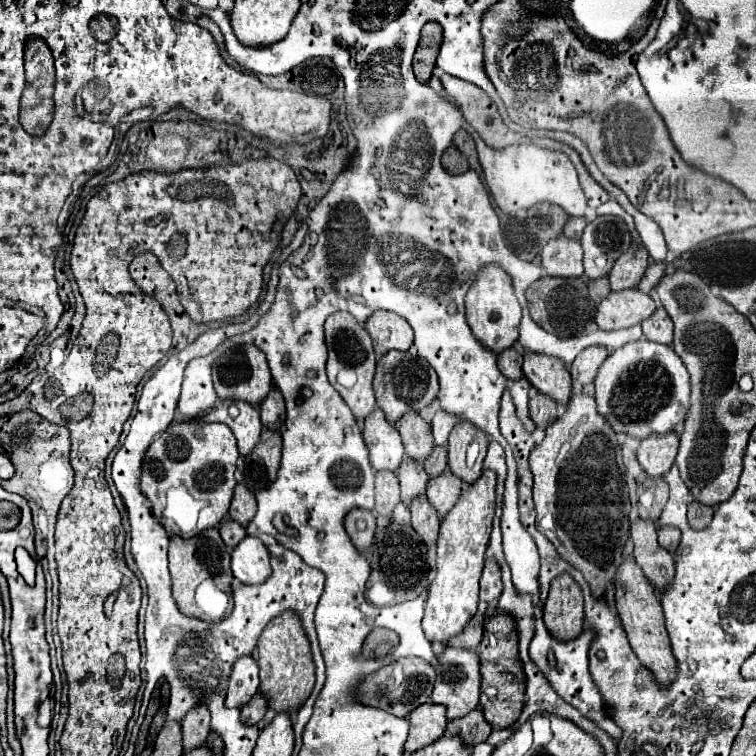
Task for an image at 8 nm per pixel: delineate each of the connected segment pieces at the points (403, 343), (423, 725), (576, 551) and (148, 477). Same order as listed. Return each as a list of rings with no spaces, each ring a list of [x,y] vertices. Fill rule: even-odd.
[[[377,310],[367,322],[365,330],[373,340],[373,348],[377,356],[387,354],[389,350],[405,352],[413,344],[413,328],[409,322],[395,312]]]
[[[421,704],[411,712],[409,724],[411,728],[405,742],[405,752],[417,752],[443,736],[447,726],[445,708],[439,704]]]
[[[571,396],[567,412],[547,428],[543,444],[533,448],[529,466],[535,480],[533,500],[537,508],[537,530],[555,546],[563,560],[585,576],[593,596],[603,598],[607,578],[617,574],[629,540],[631,502],[617,436],[597,412],[593,396]],[[563,444],[569,444],[571,450],[565,460],[557,460]]]
[[[181,420],[169,424],[147,448],[141,462],[141,492],[153,504],[155,520],[171,534],[193,538],[207,528],[219,528],[227,518],[239,458],[233,432],[219,422]]]

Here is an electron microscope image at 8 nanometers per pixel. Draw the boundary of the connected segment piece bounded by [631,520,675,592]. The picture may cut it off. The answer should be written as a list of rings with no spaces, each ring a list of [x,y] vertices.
[[[637,520],[631,524],[631,538],[635,542],[635,562],[647,576],[647,580],[663,592],[667,584],[675,578],[673,556],[659,546],[655,524],[647,520]]]

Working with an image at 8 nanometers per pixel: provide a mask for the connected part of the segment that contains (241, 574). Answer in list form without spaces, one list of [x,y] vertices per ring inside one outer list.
[[[247,536],[231,554],[231,570],[243,584],[263,584],[271,576],[271,558],[265,544],[255,536]]]

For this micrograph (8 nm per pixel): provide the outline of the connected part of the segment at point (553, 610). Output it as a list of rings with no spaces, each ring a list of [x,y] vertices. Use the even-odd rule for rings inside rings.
[[[561,574],[551,582],[543,622],[559,642],[573,640],[583,632],[583,594],[569,574]]]

